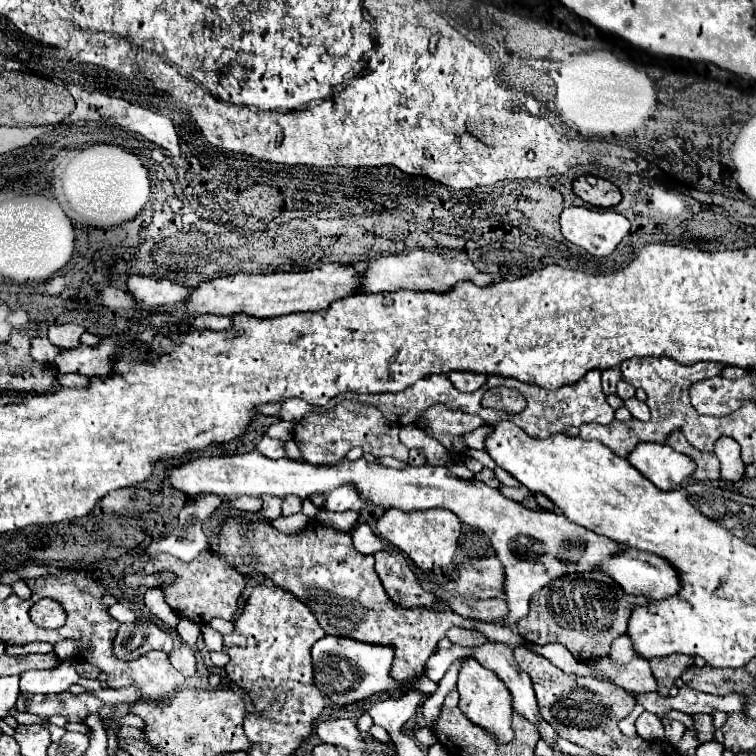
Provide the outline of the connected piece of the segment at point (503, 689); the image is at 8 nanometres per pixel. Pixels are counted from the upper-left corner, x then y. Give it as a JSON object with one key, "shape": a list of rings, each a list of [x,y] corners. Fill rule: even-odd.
{"shape":[[[463,658],[461,670],[459,670],[457,690],[459,690],[459,696],[461,696],[459,708],[471,722],[475,722],[481,728],[485,728],[487,732],[491,732],[499,742],[509,742],[513,738],[511,694],[507,692],[507,686],[503,684],[503,680],[499,680],[499,676],[495,676],[495,672],[483,668],[475,658]]]}

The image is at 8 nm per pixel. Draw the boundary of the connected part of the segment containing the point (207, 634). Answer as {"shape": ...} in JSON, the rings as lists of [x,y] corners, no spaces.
{"shape":[[[201,626],[201,632],[203,632],[203,640],[207,644],[209,650],[223,650],[223,636],[215,630],[211,630],[209,626]]]}

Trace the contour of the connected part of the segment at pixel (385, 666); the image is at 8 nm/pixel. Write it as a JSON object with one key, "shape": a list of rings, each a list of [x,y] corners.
{"shape":[[[325,636],[317,644],[313,644],[311,650],[313,656],[313,672],[315,672],[315,686],[329,696],[337,704],[353,704],[359,700],[365,700],[377,692],[385,692],[391,688],[403,688],[403,690],[421,690],[425,694],[437,692],[437,682],[429,682],[427,676],[421,676],[415,680],[415,684],[401,684],[389,676],[389,668],[393,662],[393,650],[389,646],[375,646],[375,644],[363,644],[351,638],[339,638],[339,636]]]}

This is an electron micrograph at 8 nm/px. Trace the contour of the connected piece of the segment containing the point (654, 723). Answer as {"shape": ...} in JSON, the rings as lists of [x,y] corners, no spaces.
{"shape":[[[643,712],[637,722],[635,722],[635,728],[637,728],[637,734],[643,738],[643,740],[649,740],[649,742],[663,742],[663,724],[661,724],[661,718],[655,716],[655,714],[649,714],[649,712]]]}

